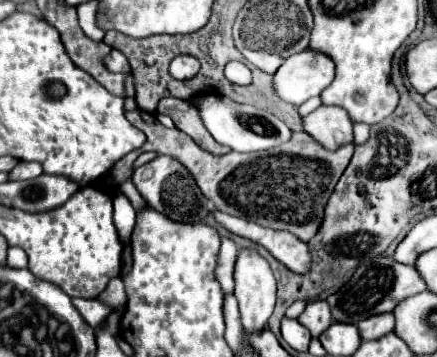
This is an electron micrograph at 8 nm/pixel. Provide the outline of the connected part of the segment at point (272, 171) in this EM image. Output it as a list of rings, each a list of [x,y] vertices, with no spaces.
[[[135,109],[125,115],[131,125],[135,125],[147,135],[147,143],[127,153],[123,159],[115,163],[115,167],[109,171],[113,179],[113,183],[107,181],[109,187],[117,187],[121,181],[133,175],[131,165],[141,153],[155,151],[157,155],[171,155],[189,169],[201,193],[215,205],[215,209],[227,215],[255,221],[257,225],[263,225],[263,227],[287,229],[289,233],[297,235],[305,243],[311,241],[311,237],[315,237],[315,233],[319,231],[323,223],[325,205],[353,155],[353,143],[347,143],[335,151],[329,151],[329,149],[323,149],[323,145],[317,145],[311,135],[293,133],[293,137],[287,143],[275,149],[267,149],[259,153],[231,151],[227,155],[217,157],[201,149],[183,131],[163,127],[157,121],[155,113],[145,113]]]

